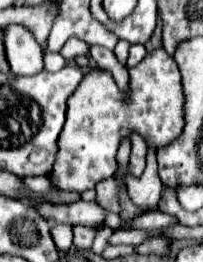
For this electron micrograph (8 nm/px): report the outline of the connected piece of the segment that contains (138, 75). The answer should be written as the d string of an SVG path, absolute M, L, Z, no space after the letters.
M162 47L149 52L137 66L130 68L130 91L127 93L126 100L119 92L115 80L111 78L111 72L93 68L85 74L83 82L79 84L79 90L75 90L75 94L71 94L71 98L67 100L67 122L59 136L59 154L49 178L59 190L67 190L67 192L85 192L95 188L97 182L111 178L117 172L115 154L119 148L119 140L127 136L133 128L141 130L141 136L147 138L151 148L165 146L181 134L181 128L183 128L181 78L179 78L175 60Z

